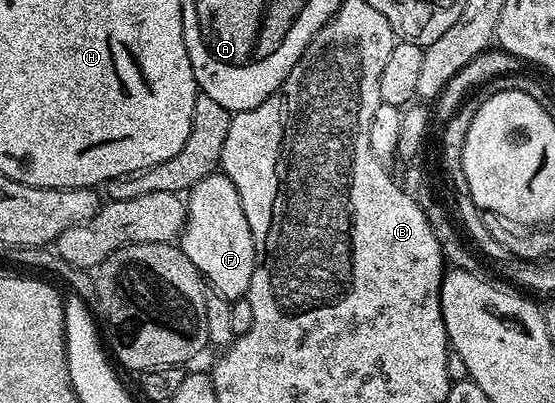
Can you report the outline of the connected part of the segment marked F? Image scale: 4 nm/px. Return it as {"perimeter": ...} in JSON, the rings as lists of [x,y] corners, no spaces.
{"perimeter":[[[216,171],[194,185],[186,194],[185,200],[187,222],[177,238],[179,248],[185,255],[189,255],[189,263],[197,267],[204,282],[217,290],[225,300],[233,302],[239,297],[247,296],[255,270],[255,240],[253,231],[249,231],[249,219],[245,219],[245,210],[241,207],[241,195],[237,195],[237,187],[233,187],[233,183],[224,173]]]}

